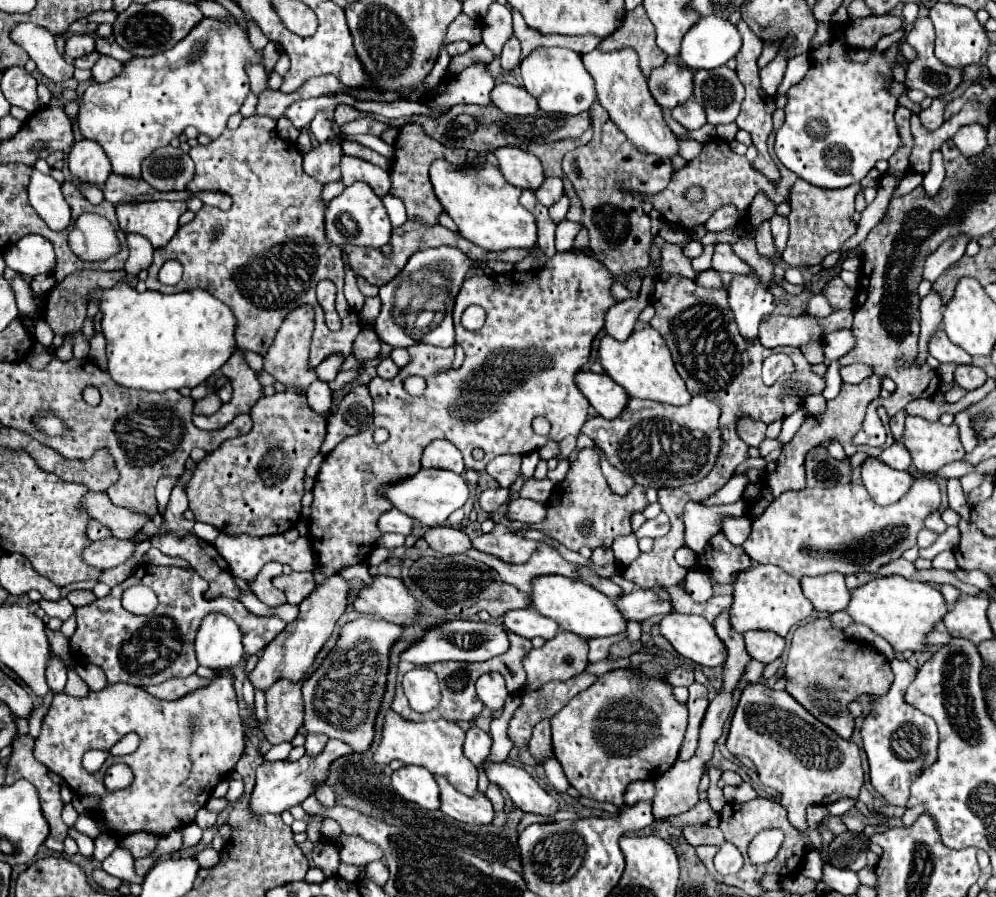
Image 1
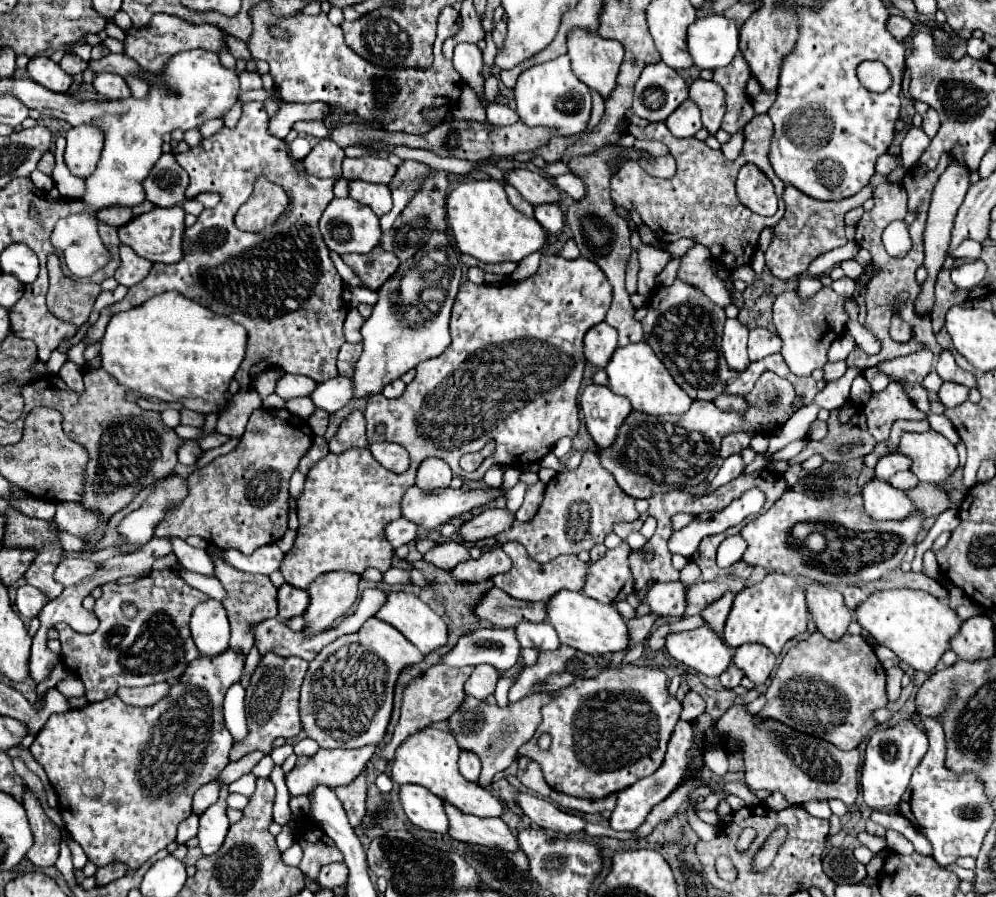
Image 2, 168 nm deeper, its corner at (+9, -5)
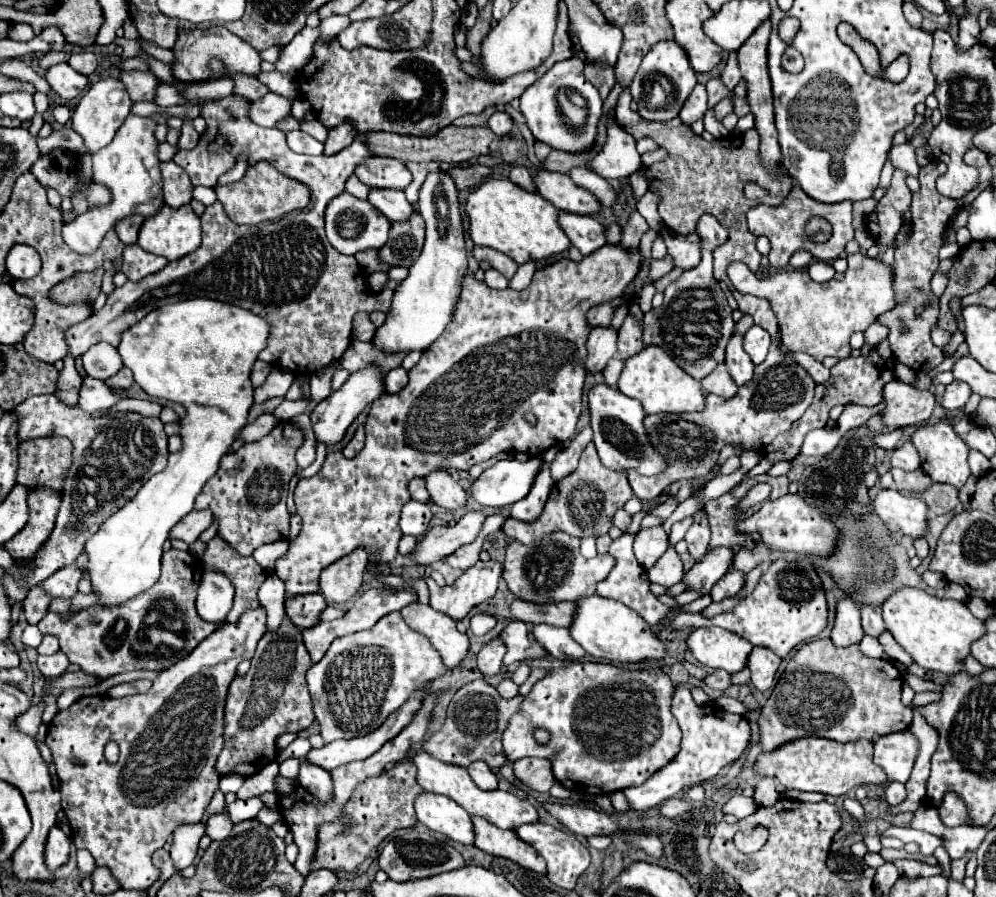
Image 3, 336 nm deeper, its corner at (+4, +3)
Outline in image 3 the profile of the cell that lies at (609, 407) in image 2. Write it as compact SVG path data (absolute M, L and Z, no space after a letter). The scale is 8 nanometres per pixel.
M596 385L588 393L590 413L592 413L592 429L594 429L594 445L598 449L598 457L604 467L612 471L630 471L634 469L640 475L658 475L668 467L668 459L656 451L650 443L648 433L644 431L644 409L640 401L626 397L618 389L608 385Z

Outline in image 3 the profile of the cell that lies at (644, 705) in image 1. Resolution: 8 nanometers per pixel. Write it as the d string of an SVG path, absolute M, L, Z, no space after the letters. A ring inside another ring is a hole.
M570 663L560 669L552 669L540 679L532 691L524 697L520 713L516 713L504 731L504 755L508 761L522 757L540 757L552 763L554 777L568 789L568 781L574 789L588 795L608 795L626 787L642 785L652 773L668 765L680 751L680 727L670 713L670 699L674 685L664 671L628 671L606 663ZM534 729L548 729L550 743L538 745L534 741Z

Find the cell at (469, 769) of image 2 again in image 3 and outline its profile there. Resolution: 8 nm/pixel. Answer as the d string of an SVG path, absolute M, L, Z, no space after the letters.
M482 761L472 763L472 765L468 767L468 773L470 773L472 781L474 781L480 789L484 789L484 791L492 791L492 789L498 787L498 777L496 777L494 771L492 771L490 767L486 767L486 763L482 763Z

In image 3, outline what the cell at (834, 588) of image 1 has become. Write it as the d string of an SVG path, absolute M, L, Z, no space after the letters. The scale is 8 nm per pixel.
M842 599L836 609L836 621L832 629L832 641L836 647L848 647L860 643L864 637L860 625L860 609L852 599Z

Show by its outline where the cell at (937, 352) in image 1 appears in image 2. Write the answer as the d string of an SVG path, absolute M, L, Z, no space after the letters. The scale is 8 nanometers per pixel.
M943 349L943 351L937 355L935 371L937 371L937 375L939 375L943 381L961 383L961 385L965 385L965 387L977 387L975 377L973 377L969 371L965 371L965 369L959 369L959 367L957 367L955 357L951 355L951 351L949 351L949 349Z

